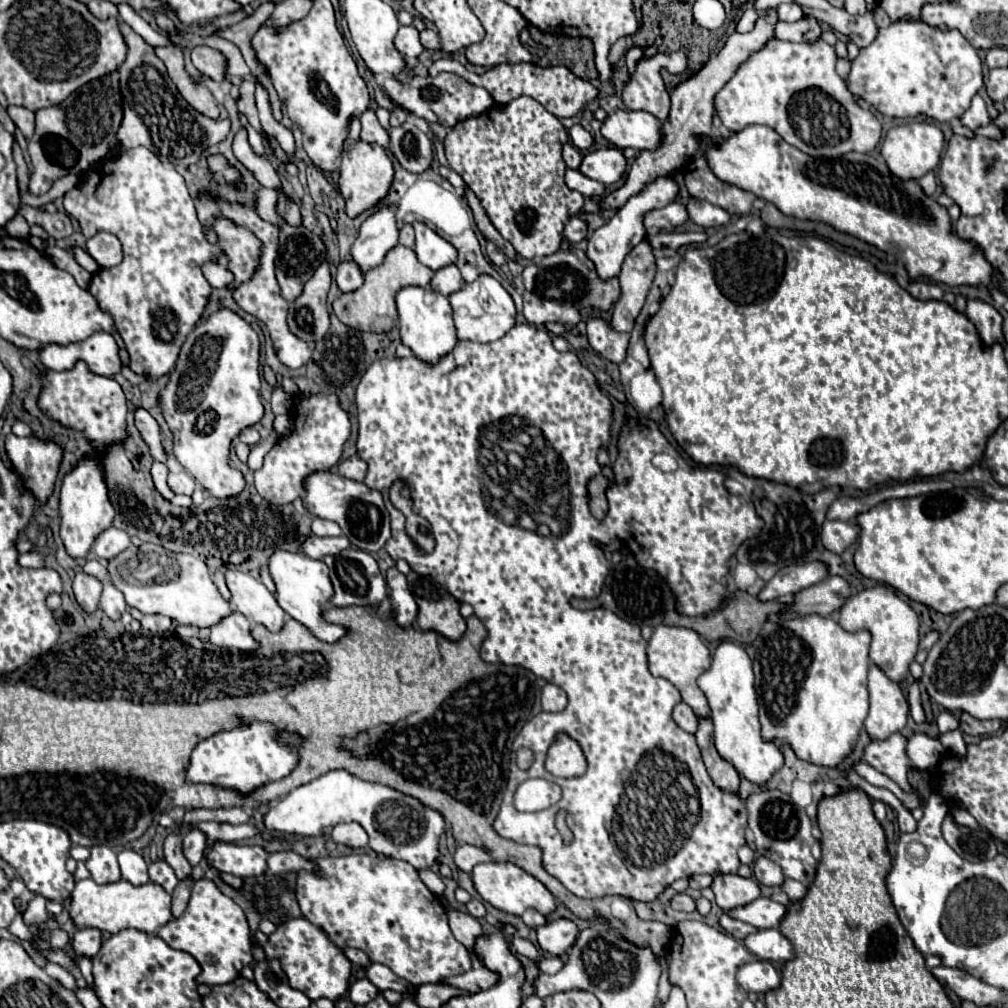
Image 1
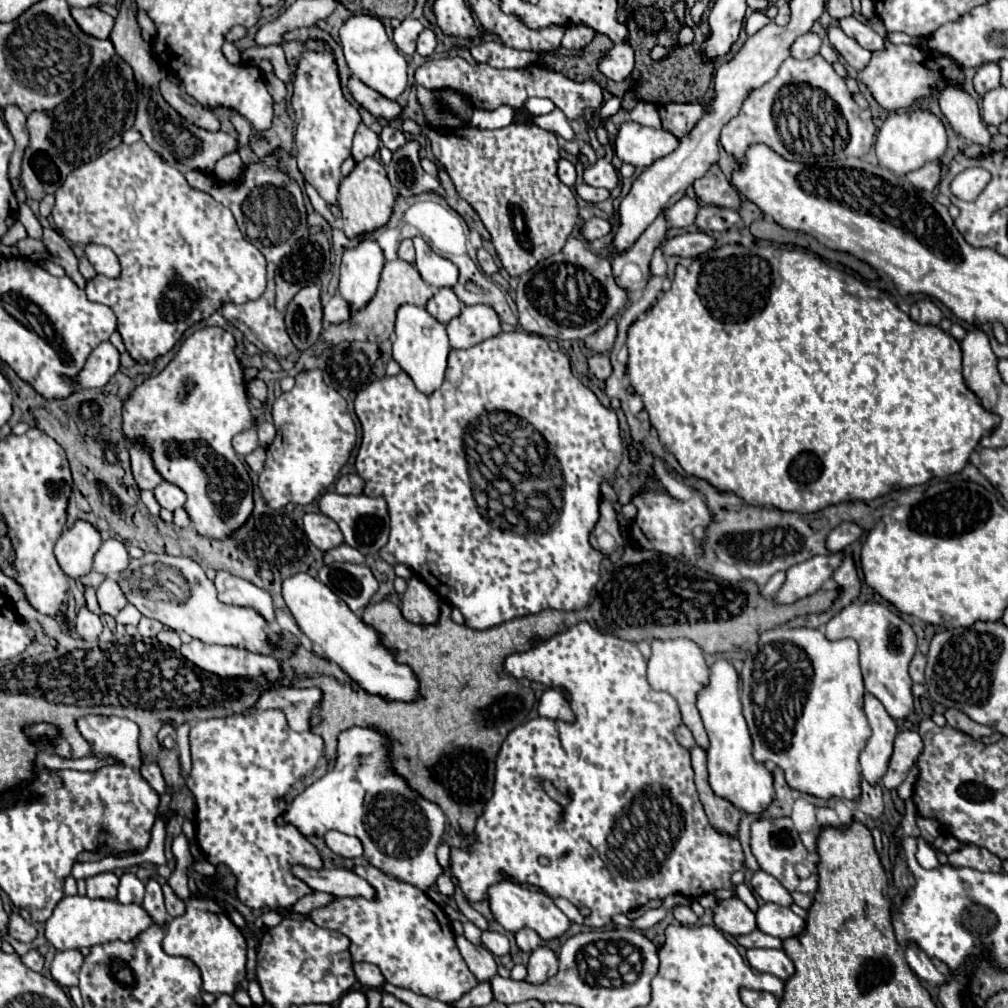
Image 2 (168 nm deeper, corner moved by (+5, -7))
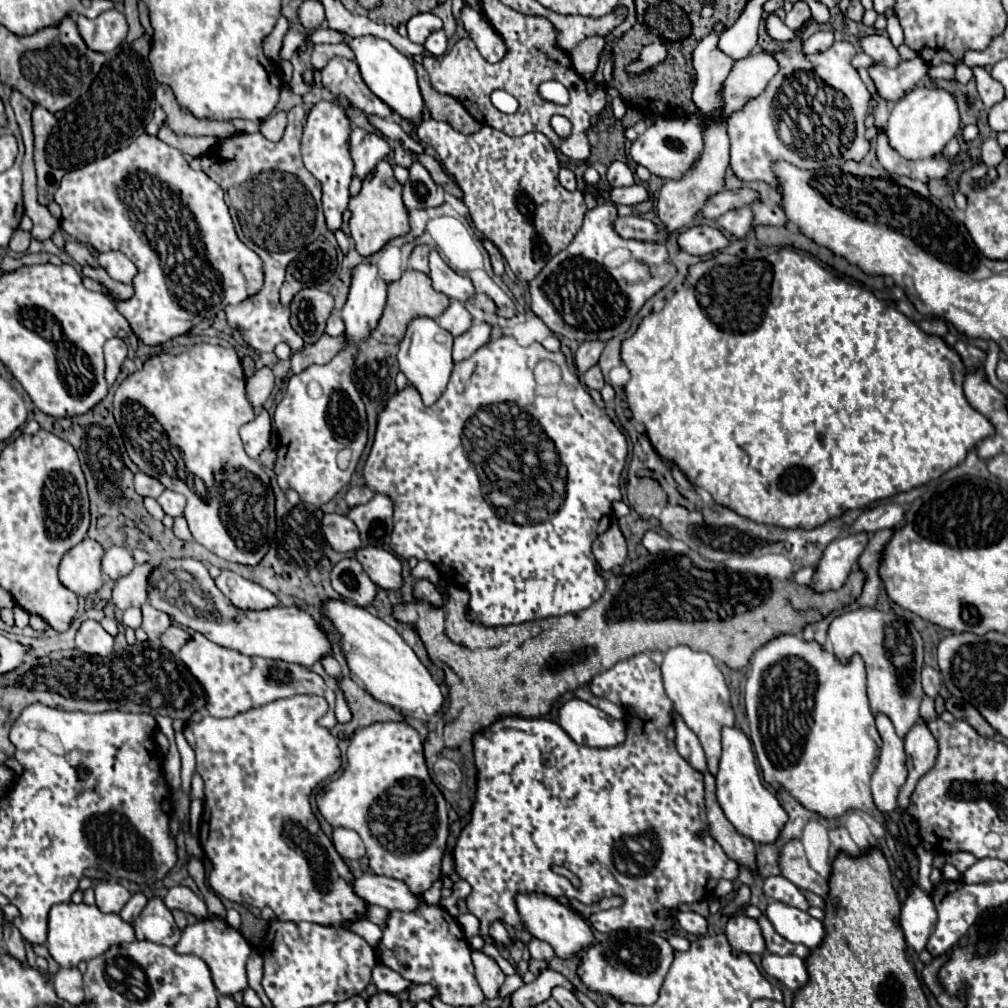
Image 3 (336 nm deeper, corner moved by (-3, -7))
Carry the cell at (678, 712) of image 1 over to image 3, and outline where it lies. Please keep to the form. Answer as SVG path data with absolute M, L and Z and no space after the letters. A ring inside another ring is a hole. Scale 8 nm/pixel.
M674 718L676 724L676 748L678 752L700 772L706 770L706 756L700 746L698 736L684 724L682 718Z

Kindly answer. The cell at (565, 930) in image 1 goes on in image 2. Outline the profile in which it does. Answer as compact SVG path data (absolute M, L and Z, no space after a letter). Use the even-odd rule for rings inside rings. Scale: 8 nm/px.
M540 946L530 954L530 962L526 968L528 968L526 982L540 984L540 982L546 982L550 976L556 976L558 958L554 956L552 950L548 950L546 946Z

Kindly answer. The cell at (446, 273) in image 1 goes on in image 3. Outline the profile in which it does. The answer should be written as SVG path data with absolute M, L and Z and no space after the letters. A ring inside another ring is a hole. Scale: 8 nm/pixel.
M452 300L452 302L448 304L448 308L436 318L436 322L438 322L444 330L448 330L452 336L460 336L460 334L464 334L464 332L468 330L468 326L472 324L472 316L470 316L470 312L464 308L462 302Z

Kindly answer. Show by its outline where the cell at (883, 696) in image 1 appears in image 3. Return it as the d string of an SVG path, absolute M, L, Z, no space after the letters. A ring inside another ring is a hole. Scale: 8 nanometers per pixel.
M876 714L876 726L882 736L882 752L872 774L872 796L882 812L892 812L898 806L898 790L906 780L904 742L886 714Z

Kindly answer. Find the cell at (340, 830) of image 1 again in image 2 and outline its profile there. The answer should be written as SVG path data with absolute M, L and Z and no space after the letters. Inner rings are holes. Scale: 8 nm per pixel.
M330 830L330 832L326 832L324 838L326 838L326 846L338 856L344 856L344 858L362 856L362 844L356 836L348 836L348 834Z

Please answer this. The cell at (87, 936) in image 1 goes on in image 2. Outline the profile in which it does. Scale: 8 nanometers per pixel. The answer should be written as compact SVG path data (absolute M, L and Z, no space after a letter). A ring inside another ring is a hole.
M66 950L58 952L52 960L50 974L52 978L62 986L62 988L72 988L78 986L78 972L82 966L82 954L78 950Z

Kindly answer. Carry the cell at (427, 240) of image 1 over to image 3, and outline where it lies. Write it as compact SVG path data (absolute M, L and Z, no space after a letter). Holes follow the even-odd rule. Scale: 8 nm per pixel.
M432 248L430 250L430 278L434 284L434 290L446 294L452 300L466 302L474 294L472 280L466 274L454 272L442 258L440 254Z

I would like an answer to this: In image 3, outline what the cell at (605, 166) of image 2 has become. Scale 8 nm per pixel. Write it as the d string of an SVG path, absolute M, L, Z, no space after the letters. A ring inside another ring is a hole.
M612 162L608 168L608 184L614 186L632 186L634 184L634 176L630 172L630 168L624 162Z

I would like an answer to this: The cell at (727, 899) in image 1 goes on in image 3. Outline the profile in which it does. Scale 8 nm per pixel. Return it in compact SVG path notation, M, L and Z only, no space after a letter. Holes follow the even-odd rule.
M734 914L728 918L726 924L726 938L736 952L746 954L762 954L764 952L764 938L760 926L754 918L746 914Z

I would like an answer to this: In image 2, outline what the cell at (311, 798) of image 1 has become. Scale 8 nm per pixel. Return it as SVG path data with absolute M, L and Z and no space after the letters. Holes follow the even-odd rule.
M344 730L338 736L334 766L298 794L278 822L294 824L306 838L314 834L324 836L328 830L352 834L362 842L364 858L374 868L426 892L444 872L436 860L436 848L442 842L446 820L440 806L420 798L420 794L392 770L390 748L392 740L378 730Z

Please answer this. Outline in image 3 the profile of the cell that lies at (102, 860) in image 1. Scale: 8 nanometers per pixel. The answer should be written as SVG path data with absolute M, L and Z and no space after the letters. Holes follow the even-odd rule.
M98 882L94 890L96 906L104 912L120 912L130 898L130 892L120 882Z

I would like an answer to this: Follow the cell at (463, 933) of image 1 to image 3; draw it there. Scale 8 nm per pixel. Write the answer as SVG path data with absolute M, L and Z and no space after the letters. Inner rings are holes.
M472 950L472 962L474 962L474 968L476 968L476 980L478 980L484 996L496 998L498 988L504 982L504 972L500 970L500 966L496 964L494 958L486 956L480 950Z

